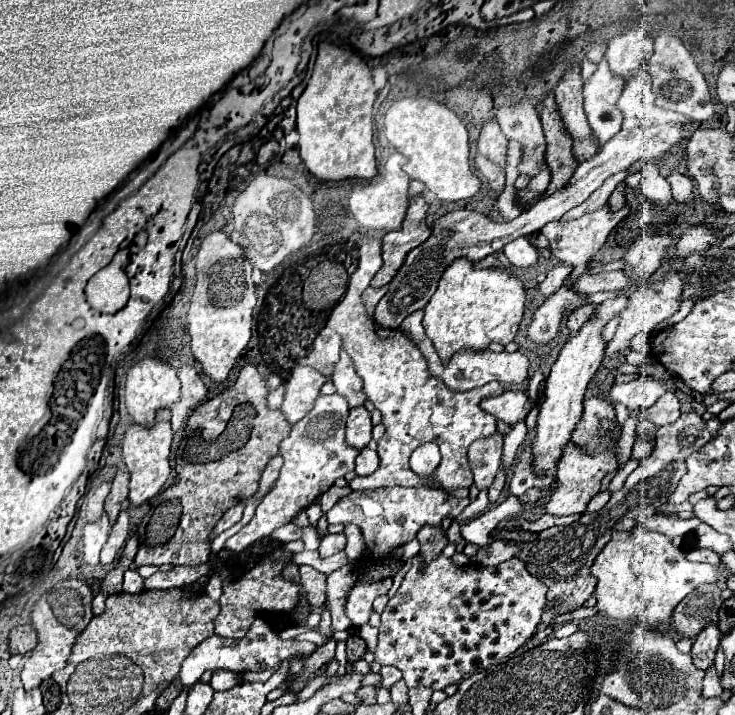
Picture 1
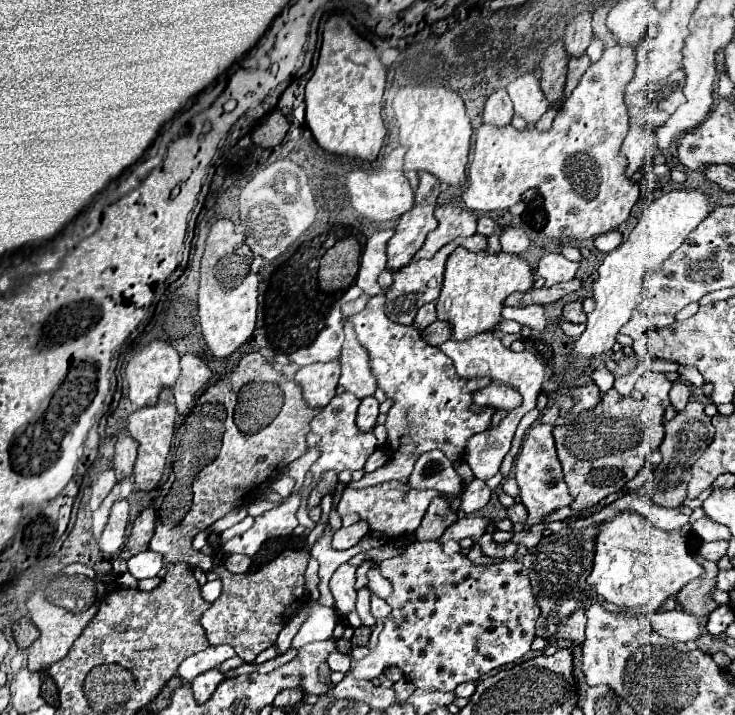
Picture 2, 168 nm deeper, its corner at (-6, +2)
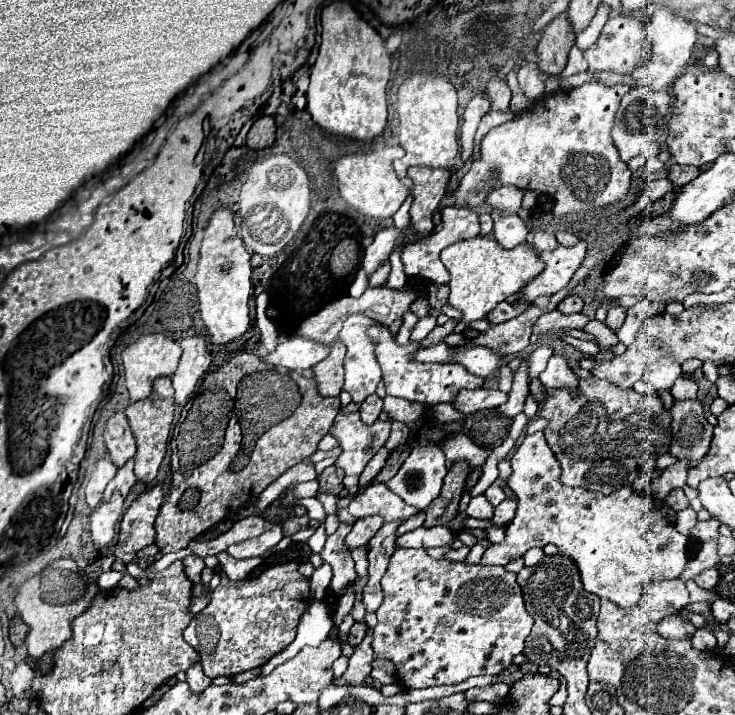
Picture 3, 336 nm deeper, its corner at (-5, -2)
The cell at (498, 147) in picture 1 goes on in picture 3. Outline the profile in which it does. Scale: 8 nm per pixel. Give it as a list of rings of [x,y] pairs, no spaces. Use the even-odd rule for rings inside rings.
[[[497,74],[487,82],[487,94],[493,100],[493,110],[509,110],[509,100],[511,100],[511,88],[507,86],[507,82],[503,78],[499,78]]]

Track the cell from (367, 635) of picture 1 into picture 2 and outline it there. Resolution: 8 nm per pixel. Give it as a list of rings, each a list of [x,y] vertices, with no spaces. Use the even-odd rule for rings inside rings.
[[[372,594],[372,600],[370,600],[370,612],[372,612],[372,616],[380,622],[380,620],[384,620],[384,618],[390,614],[390,606],[388,606],[382,598],[378,598],[378,596]]]

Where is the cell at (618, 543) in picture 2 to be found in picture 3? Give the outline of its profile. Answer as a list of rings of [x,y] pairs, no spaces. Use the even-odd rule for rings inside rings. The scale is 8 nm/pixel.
[[[535,432],[519,444],[515,454],[511,456],[511,468],[513,472],[509,476],[509,488],[515,492],[519,506],[515,518],[505,526],[505,540],[501,544],[491,544],[485,550],[481,558],[483,566],[507,566],[509,562],[523,558],[523,554],[529,548],[543,548],[545,544],[555,544],[563,556],[571,558],[575,566],[579,566],[581,582],[587,592],[593,592],[599,598],[607,598],[621,608],[637,604],[647,582],[679,578],[679,574],[683,572],[687,564],[687,536],[679,534],[675,524],[661,516],[661,512],[657,510],[657,498],[651,492],[637,494],[631,486],[623,486],[599,498],[599,494],[595,492],[587,492],[583,488],[569,488],[561,484],[561,466],[555,454],[551,452],[549,444],[545,442],[543,432]]]

